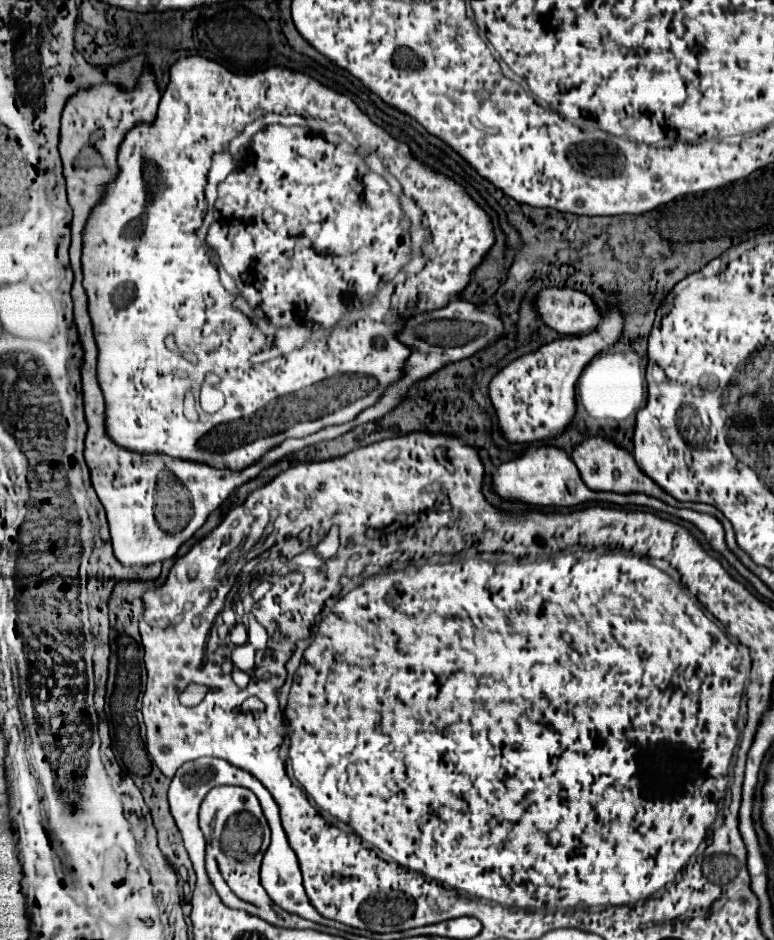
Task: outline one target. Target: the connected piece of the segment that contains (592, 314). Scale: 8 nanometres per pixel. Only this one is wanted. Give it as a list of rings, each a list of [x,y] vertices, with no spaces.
[[[544,288],[536,308],[542,320],[560,334],[588,334],[602,322],[602,312],[592,296],[572,288]]]

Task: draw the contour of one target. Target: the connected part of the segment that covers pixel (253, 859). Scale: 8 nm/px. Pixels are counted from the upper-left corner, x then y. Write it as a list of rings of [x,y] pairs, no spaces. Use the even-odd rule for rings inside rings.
[[[252,814],[224,816],[224,828],[218,828],[218,830],[208,828],[206,838],[208,838],[208,844],[216,848],[214,854],[216,854],[216,862],[218,862],[222,878],[226,880],[226,884],[238,898],[242,898],[262,910],[274,910],[278,916],[286,916],[286,912],[270,900],[270,896],[266,894],[266,890],[260,884],[262,856],[270,844],[270,828],[268,828],[268,822],[264,816],[258,816],[258,818]]]

